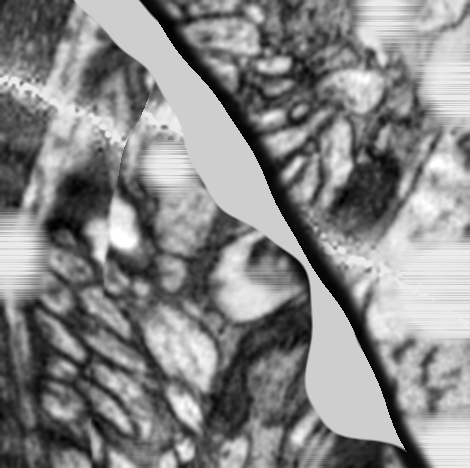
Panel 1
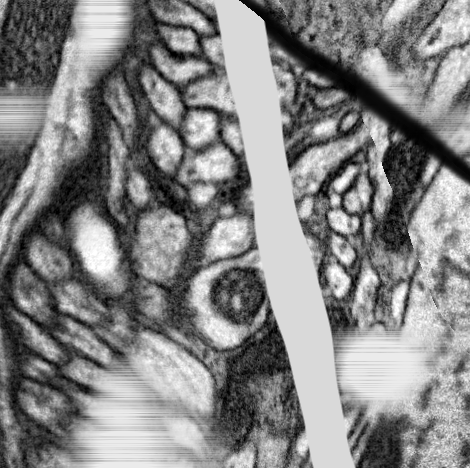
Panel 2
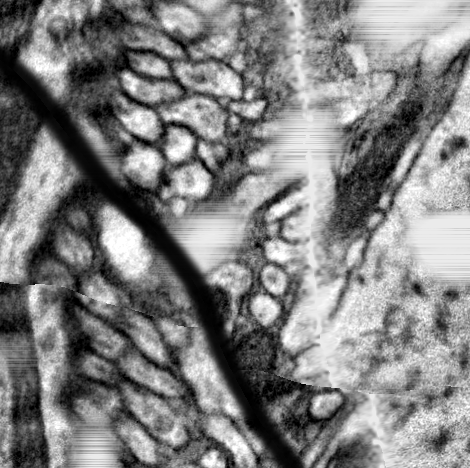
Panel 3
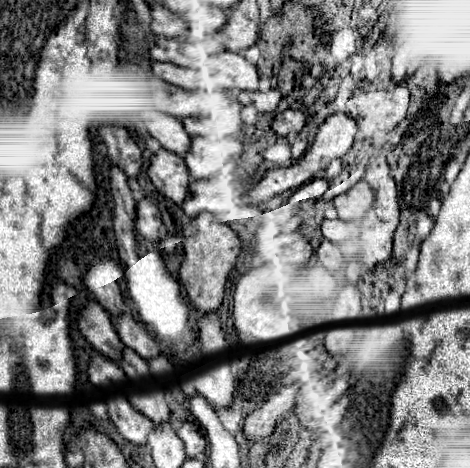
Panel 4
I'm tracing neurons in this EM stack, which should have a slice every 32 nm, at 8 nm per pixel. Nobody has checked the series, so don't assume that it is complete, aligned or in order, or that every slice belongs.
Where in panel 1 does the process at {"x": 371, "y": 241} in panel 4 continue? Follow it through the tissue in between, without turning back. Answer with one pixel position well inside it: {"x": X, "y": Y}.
{"x": 335, "y": 139}

